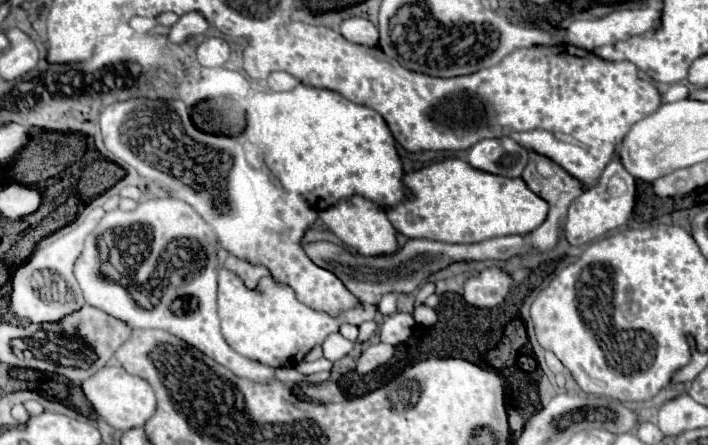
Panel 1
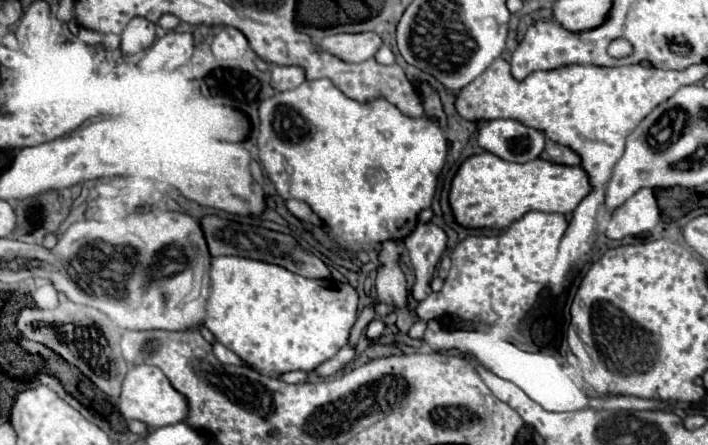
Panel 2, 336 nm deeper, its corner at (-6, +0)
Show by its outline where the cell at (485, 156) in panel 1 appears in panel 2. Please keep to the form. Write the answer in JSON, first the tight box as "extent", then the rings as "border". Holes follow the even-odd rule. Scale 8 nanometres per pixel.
{"extent":[477,120,545,162],"border":[[[489,120],[479,128],[477,142],[487,152],[509,162],[529,162],[545,148],[545,134],[519,120]]]}

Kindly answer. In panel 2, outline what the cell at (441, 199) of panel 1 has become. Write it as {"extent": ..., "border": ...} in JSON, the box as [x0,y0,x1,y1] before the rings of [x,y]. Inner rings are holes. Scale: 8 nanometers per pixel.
{"extent":[449,152,591,228],"border":[[[491,152],[467,158],[453,178],[449,204],[461,226],[467,228],[505,228],[529,210],[571,214],[591,192],[589,174],[583,166],[565,166],[535,158],[527,164],[501,160]]]}

